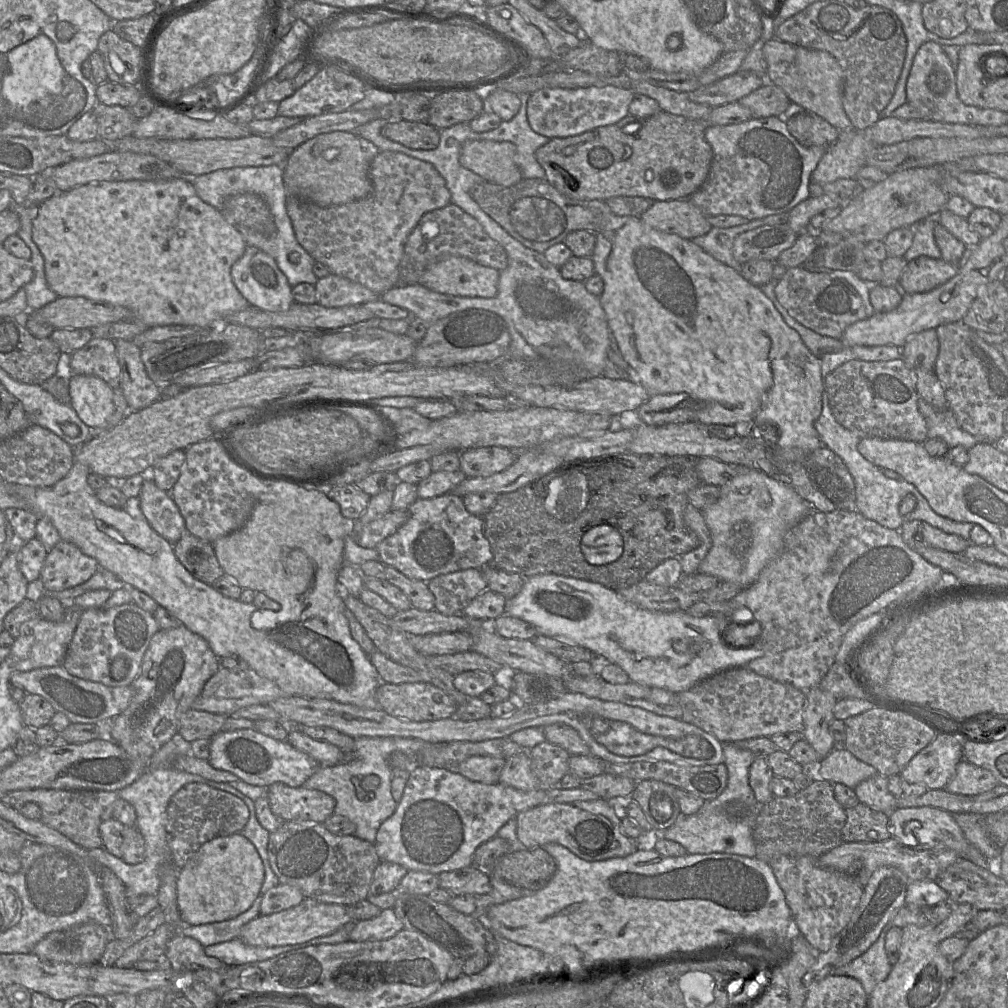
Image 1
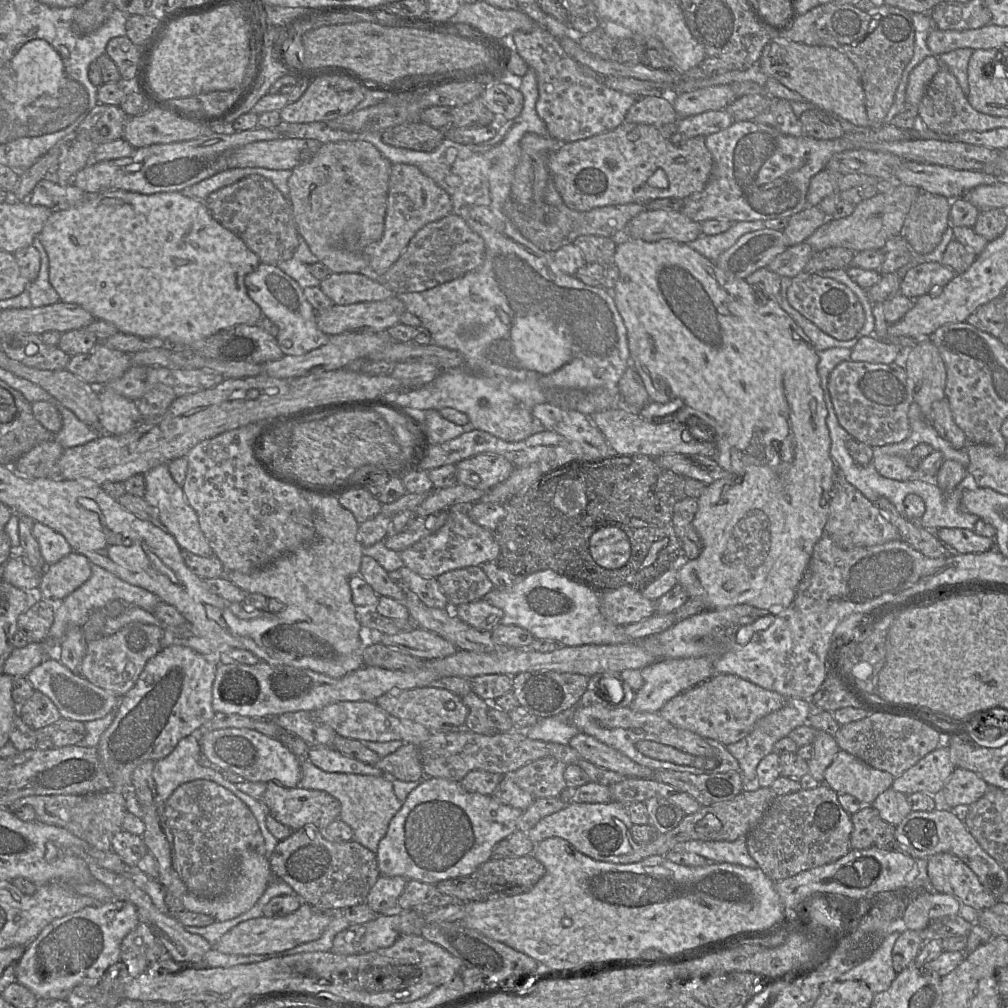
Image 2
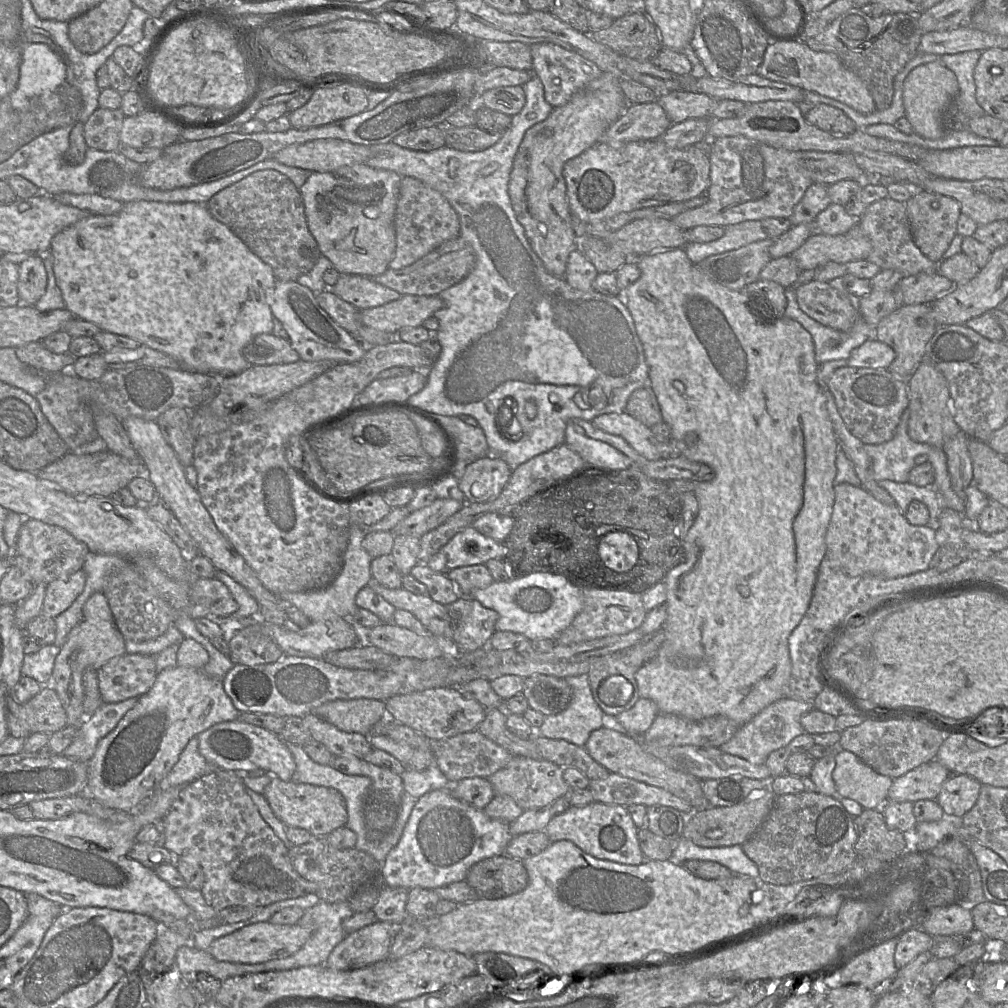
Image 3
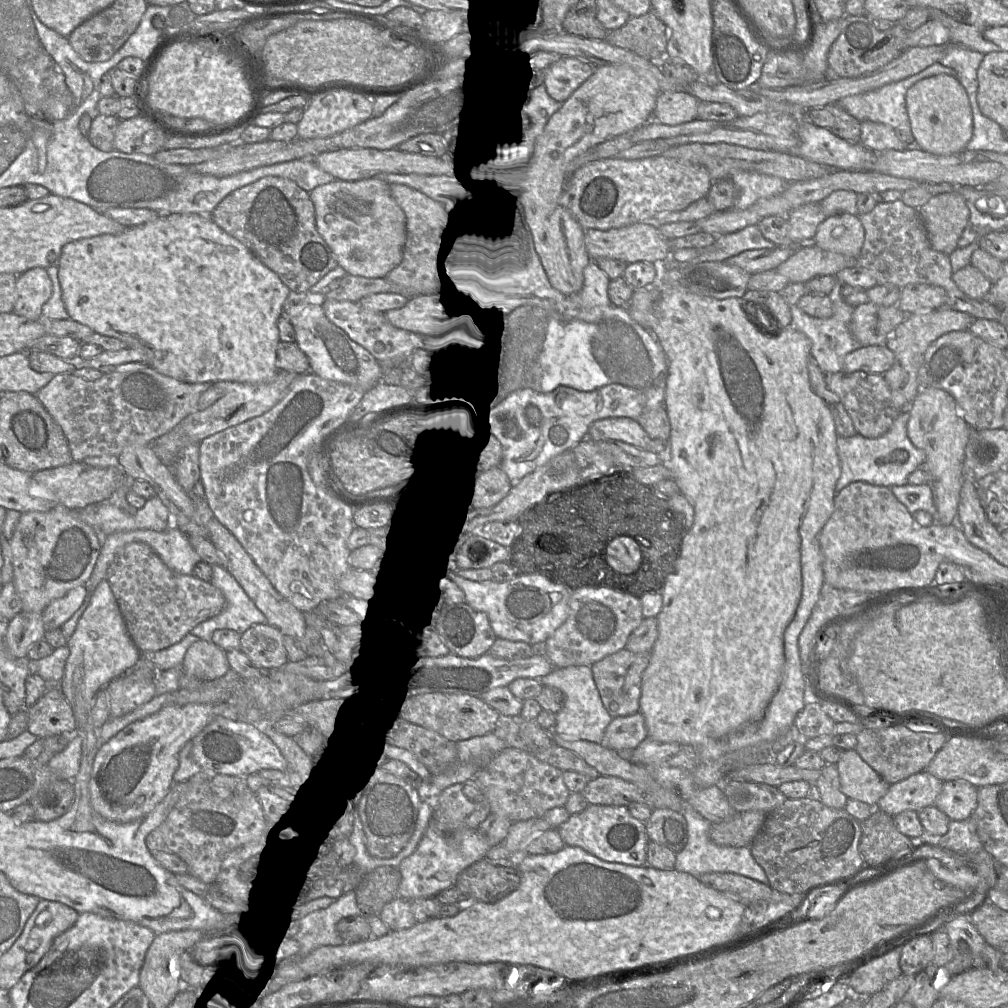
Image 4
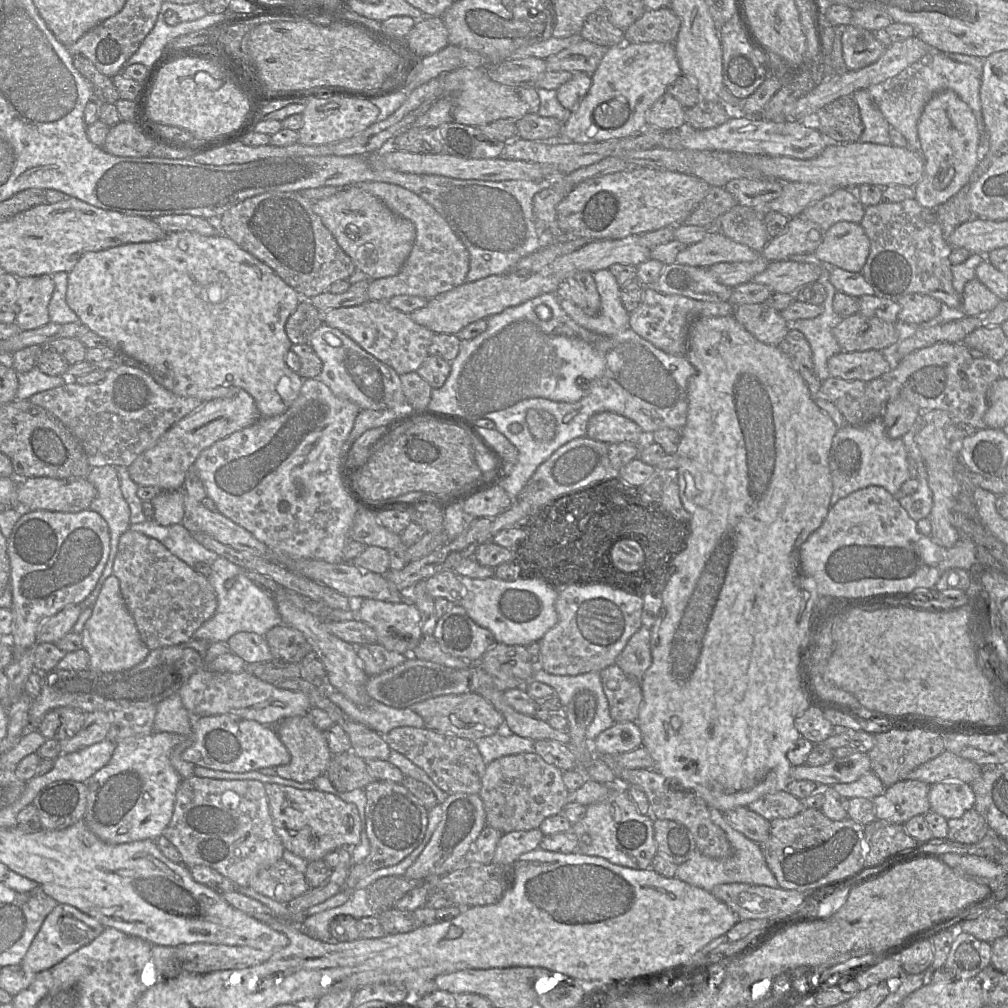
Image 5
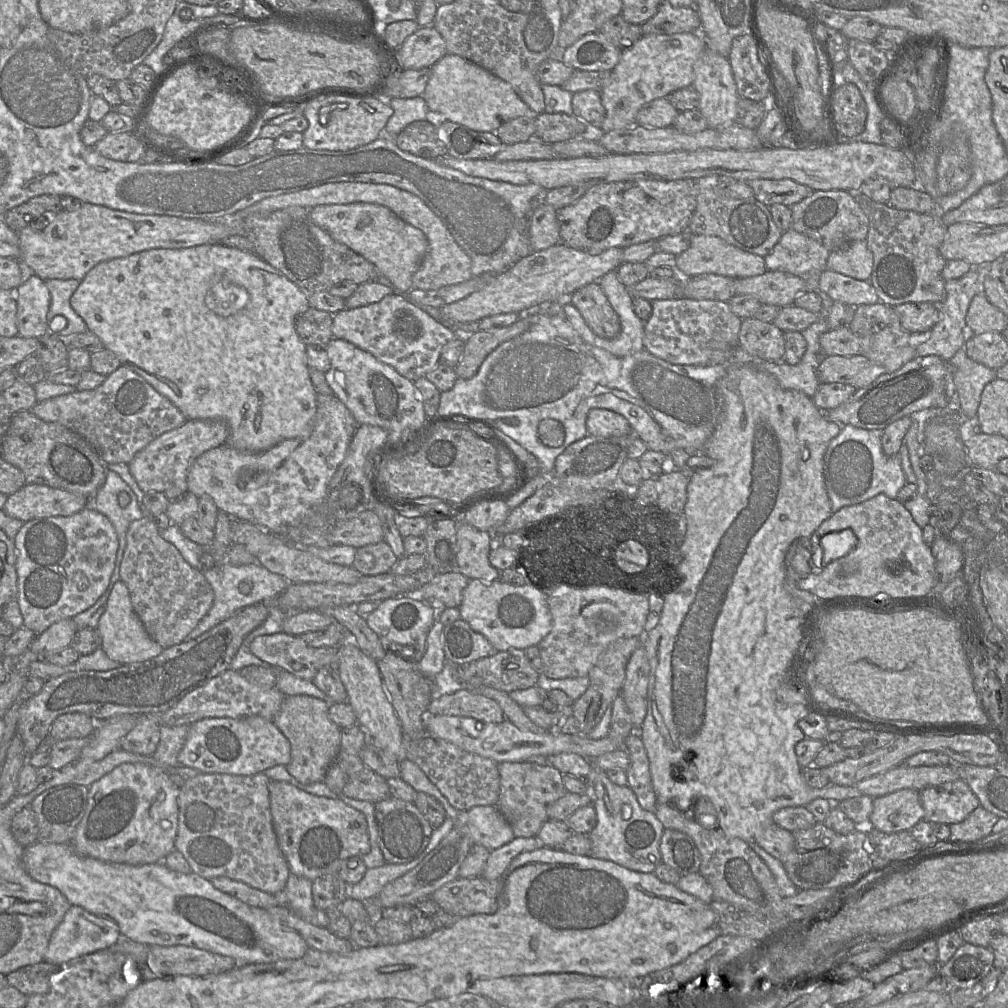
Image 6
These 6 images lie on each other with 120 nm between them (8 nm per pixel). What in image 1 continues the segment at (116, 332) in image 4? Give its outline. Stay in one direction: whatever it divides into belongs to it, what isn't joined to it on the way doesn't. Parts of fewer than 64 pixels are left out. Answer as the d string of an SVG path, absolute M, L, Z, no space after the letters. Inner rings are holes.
M187 176L166 180L101 181L57 192L38 205L32 228L33 240L45 260L47 284L58 297L84 297L92 301L123 306L131 311L132 320L143 324L147 329L166 325L214 328L224 323L228 315L250 306L236 288L231 277L231 267L244 254L247 244L241 233L224 219L218 209L204 202L197 195L192 179Z

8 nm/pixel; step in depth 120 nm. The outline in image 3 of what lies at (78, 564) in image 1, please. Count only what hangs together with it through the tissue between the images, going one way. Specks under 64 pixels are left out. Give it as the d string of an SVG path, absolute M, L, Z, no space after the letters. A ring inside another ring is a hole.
M80 569L64 579L57 579L47 584L41 614L56 618L81 594L85 583L86 574Z

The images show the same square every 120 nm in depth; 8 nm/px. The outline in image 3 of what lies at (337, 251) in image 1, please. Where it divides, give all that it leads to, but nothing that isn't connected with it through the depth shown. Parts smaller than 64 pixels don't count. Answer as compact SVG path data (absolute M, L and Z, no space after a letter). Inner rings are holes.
M405 176L401 178L395 213L396 249L389 269L405 268L444 242L460 236L460 221L449 201L422 181Z

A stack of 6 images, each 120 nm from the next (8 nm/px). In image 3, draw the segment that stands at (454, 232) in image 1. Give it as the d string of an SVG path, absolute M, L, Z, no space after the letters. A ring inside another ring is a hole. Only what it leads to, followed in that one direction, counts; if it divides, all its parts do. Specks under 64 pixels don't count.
M458 236L444 242L413 264L398 270L388 268L373 279L401 295L438 295L467 277L473 270L475 261L476 257L472 247L461 236Z

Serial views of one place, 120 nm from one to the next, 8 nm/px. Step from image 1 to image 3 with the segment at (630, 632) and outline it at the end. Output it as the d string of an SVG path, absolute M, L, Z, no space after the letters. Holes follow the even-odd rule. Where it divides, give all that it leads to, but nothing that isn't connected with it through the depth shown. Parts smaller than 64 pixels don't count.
M533 573L522 578L514 578L508 582L494 581L486 588L473 590L470 597L484 607L497 612L498 619L495 630L520 633L530 641L555 640L582 609L582 590L570 584L564 577L549 573ZM640 697L633 707L618 714L615 720L622 726L625 734L638 737L649 730L657 714L657 705Z

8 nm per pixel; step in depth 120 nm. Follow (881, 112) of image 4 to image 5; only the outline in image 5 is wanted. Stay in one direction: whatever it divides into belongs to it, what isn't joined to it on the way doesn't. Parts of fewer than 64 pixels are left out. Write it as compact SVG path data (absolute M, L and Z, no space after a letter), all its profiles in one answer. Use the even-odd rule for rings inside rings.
M934 50L932 53L923 57L919 62L908 67L898 76L886 80L876 87L868 87L872 101L880 109L883 116L889 123L906 138L908 148L921 152L921 142L918 136L918 122L926 103L938 92L951 89L969 105L974 116L980 111L982 115L981 99L981 73L970 64L957 62L951 59L946 53ZM911 74L915 81L913 86L905 90L896 90L894 83L903 76Z

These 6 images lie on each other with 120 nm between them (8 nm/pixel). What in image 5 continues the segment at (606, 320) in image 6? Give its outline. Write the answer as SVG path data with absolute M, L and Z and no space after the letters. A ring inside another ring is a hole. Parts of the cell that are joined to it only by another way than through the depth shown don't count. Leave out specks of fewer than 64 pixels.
M576 271L571 273L555 292L558 298L573 302L587 315L597 316L601 311L601 299L593 273Z

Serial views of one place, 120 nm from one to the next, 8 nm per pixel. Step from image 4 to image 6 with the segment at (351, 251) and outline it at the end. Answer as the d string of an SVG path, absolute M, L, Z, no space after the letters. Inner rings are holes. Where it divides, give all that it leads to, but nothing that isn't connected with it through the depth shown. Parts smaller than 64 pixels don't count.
M356 202L318 205L310 209L311 221L332 238L374 264L395 292L406 294L412 289L412 278L419 269L428 249L425 234L401 220L385 206Z

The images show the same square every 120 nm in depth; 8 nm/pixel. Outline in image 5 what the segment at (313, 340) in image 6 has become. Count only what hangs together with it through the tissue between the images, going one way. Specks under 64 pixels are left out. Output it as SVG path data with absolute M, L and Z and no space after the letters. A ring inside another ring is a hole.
M301 301L287 319L285 331L294 344L309 343L311 335L322 323L324 323L324 313L310 301Z

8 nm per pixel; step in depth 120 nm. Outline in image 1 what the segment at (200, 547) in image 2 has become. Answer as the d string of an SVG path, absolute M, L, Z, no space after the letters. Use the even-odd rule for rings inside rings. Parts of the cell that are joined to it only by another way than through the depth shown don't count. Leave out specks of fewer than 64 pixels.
M147 472L141 474L144 477L144 483L142 485L139 499L140 506L145 516L145 519L149 522L150 526L169 543L174 545L186 532L185 520L174 502L172 496L166 491L159 489L152 480L146 480Z

